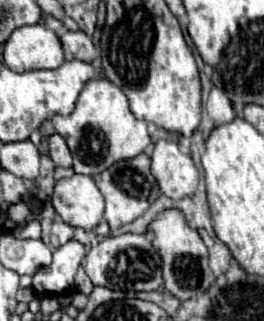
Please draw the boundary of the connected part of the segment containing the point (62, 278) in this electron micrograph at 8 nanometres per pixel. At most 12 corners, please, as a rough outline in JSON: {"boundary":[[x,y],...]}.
{"boundary":[[68,241],[34,277],[38,295],[72,293],[86,249]]}

